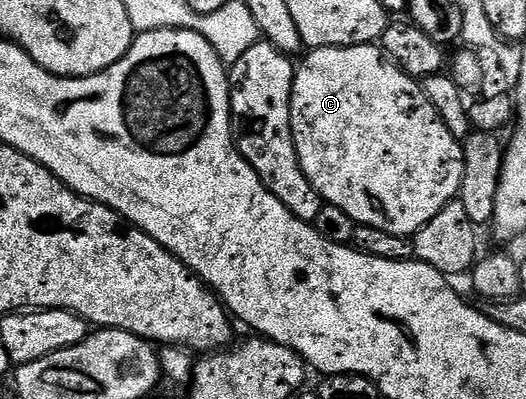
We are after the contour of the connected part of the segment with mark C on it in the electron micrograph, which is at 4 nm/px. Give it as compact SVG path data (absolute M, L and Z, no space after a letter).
M375 44L313 49L307 55L309 57L304 62L299 62L292 84L292 134L306 179L310 179L310 183L327 204L342 207L342 211L346 211L346 215L350 215L350 219L357 225L378 227L378 231L411 238L423 225L430 223L430 219L434 219L434 215L438 215L438 211L442 211L446 203L457 200L464 170L463 144L446 127L446 123L440 118L440 112L432 106L424 93L423 84L417 78L403 73Z

